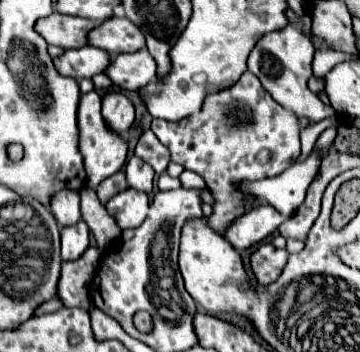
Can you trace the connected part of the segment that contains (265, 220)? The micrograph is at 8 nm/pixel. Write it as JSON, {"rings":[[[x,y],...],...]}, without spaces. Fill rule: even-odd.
{"rings":[[[263,204],[243,216],[239,216],[239,220],[235,220],[227,232],[225,238],[233,244],[233,248],[237,250],[247,250],[255,244],[259,244],[261,240],[269,238],[271,234],[275,234],[275,230],[279,228],[279,224],[285,218],[271,208],[269,204]]]}

